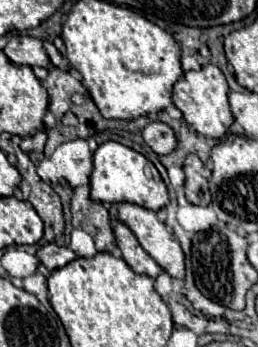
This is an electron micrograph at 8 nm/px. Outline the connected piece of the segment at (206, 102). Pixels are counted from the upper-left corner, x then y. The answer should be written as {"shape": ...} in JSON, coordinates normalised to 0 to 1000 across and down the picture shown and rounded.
{"shape":[[[806,184],[767,207],[721,207],[671,248],[667,288],[674,305],[713,329],[713,346],[783,392],[860,398],[876,375],[899,363],[907,340],[884,300],[884,242],[845,190]]]}

